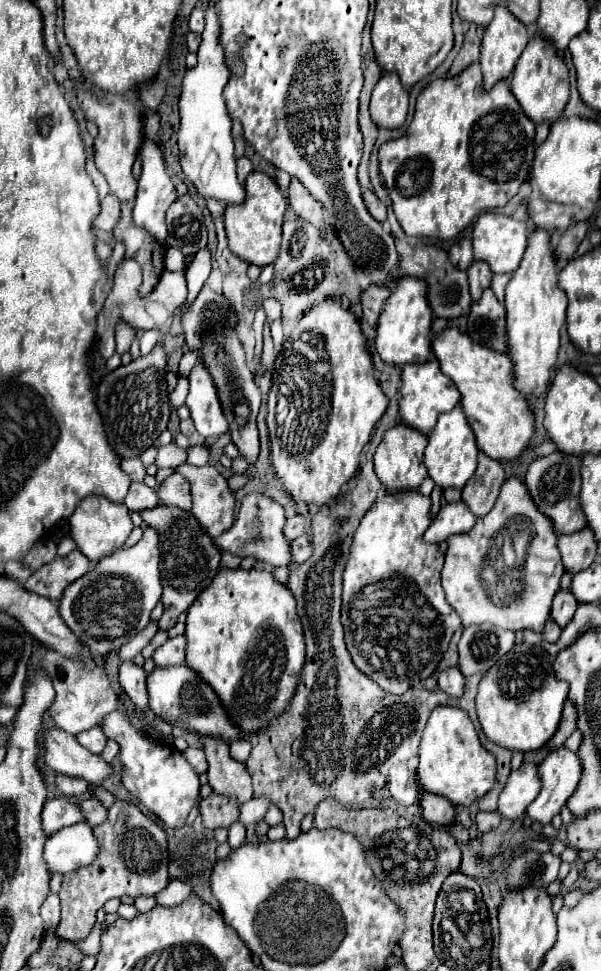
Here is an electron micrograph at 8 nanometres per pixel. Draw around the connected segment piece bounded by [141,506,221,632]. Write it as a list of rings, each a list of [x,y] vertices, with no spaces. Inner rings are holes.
[[[157,506],[151,510],[143,510],[141,518],[147,526],[153,526],[161,534],[161,582],[163,582],[163,616],[157,622],[159,630],[169,630],[177,624],[181,612],[187,612],[195,598],[211,584],[215,574],[219,572],[219,558],[221,552],[213,544],[213,540],[205,534],[191,512],[183,512],[179,508]]]

